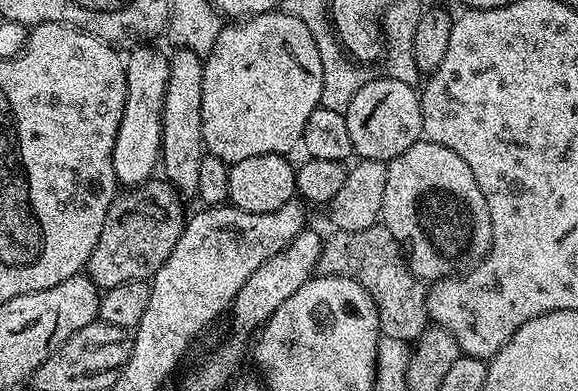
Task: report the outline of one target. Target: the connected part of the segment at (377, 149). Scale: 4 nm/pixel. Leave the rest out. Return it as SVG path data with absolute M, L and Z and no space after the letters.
M381 74L378 80L366 79L344 112L351 146L362 160L390 161L423 136L423 114L418 89L407 82Z

